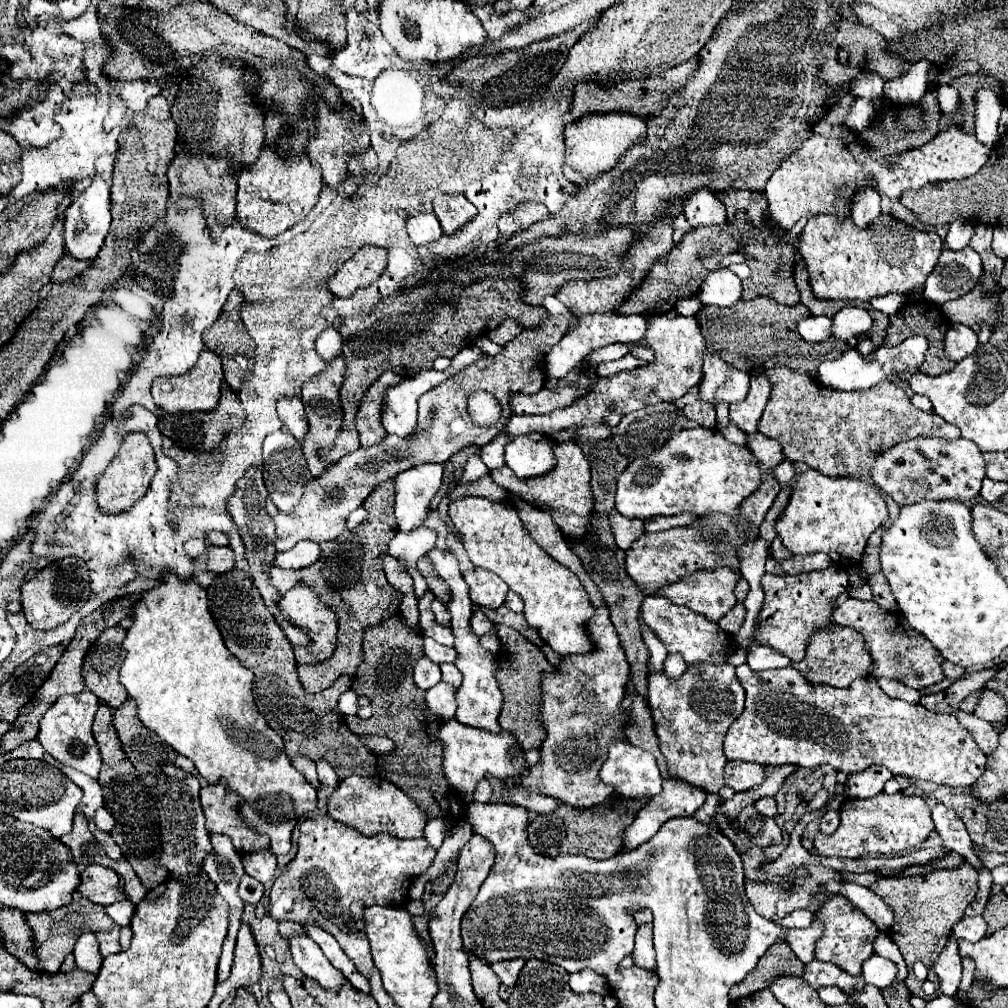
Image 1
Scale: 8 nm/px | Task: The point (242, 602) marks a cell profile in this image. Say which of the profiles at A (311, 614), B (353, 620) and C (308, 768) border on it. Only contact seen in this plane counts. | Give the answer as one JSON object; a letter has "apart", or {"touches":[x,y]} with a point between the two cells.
{"A":{"touches":[294,655]},"B":{"touches":[320,691]},"C":{"touches":[301,756]}}

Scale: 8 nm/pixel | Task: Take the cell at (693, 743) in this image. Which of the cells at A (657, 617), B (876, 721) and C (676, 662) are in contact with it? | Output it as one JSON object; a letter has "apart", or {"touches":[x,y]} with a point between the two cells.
{"A":{"touches":[706,660]},"B":{"touches":[737,716]},"C":{"touches":[675,677]}}

